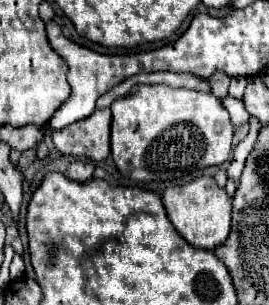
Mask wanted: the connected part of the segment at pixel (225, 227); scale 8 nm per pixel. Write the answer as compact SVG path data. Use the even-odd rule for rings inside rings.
M200 176L184 186L170 186L162 194L164 208L168 212L170 222L178 230L178 234L184 236L184 240L190 246L198 246L202 250L214 250L216 246L224 244L230 234L230 210L232 200L224 192L224 188L218 188L212 176Z

